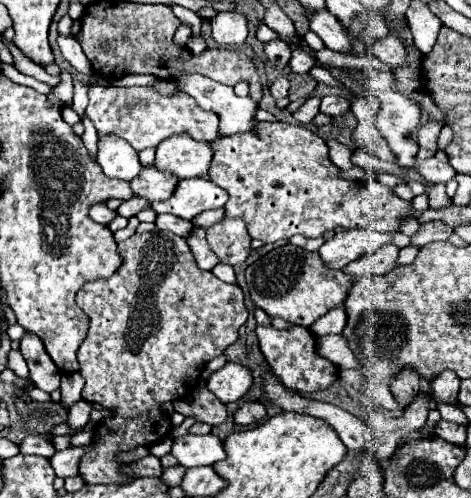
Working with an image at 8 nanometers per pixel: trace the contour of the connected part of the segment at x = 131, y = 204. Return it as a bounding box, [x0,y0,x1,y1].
[118,198,146,218]

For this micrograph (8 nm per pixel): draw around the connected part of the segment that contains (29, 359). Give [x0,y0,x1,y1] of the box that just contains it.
[20,334,60,392]

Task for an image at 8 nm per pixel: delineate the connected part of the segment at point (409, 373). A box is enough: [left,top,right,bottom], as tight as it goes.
[390,366,420,408]

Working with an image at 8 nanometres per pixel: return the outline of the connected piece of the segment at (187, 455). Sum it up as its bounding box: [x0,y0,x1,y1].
[170,434,224,468]

